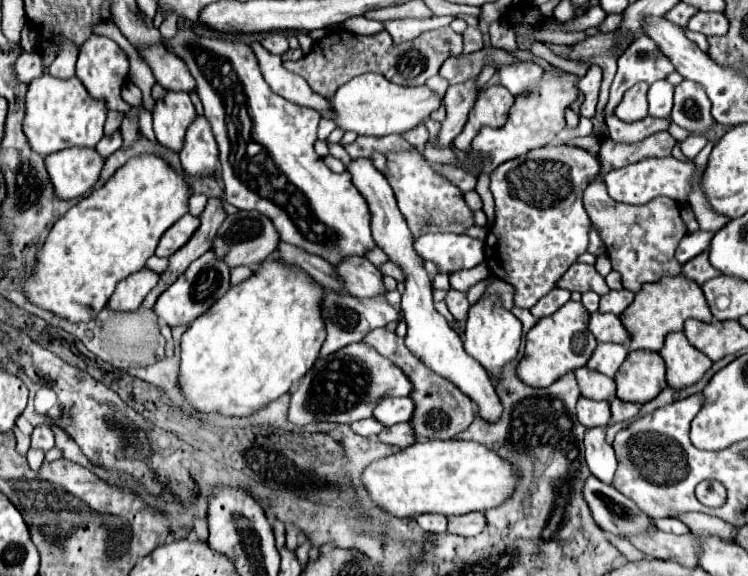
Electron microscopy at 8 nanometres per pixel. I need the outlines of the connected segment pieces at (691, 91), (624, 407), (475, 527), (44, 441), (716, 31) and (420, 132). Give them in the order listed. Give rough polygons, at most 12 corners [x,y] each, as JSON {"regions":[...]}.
{"regions":[[[699,83],[675,87],[671,119],[691,133],[715,123],[711,101]],[[611,401],[611,421],[627,421],[639,413],[639,405]],[[485,513],[449,517],[449,533],[475,537],[487,525]],[[37,425],[31,447],[49,451],[55,445],[49,425]],[[699,11],[687,29],[703,35],[725,35],[723,13]],[[423,123],[403,133],[409,145],[423,149],[427,137],[427,127]]]}

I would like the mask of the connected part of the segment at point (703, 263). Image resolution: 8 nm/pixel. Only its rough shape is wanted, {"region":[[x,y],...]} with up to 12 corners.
{"region":[[709,253],[683,265],[683,275],[699,283],[721,273],[709,263]]}

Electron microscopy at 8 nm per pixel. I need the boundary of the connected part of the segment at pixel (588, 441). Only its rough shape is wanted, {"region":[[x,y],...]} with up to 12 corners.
{"region":[[609,425],[587,429],[585,459],[591,473],[611,483],[617,459],[605,441]]}

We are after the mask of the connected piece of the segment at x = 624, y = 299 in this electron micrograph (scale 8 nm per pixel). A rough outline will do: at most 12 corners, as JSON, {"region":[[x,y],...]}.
{"region":[[627,289],[601,297],[599,311],[621,315],[633,301]]}

